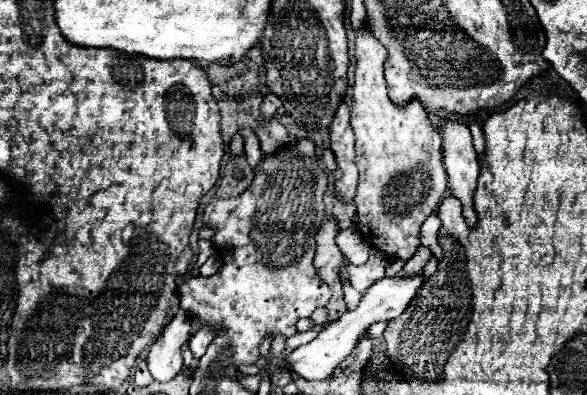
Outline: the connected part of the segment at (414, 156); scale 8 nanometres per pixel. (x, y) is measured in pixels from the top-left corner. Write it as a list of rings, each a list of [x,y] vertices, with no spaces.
[[[368,26],[356,32],[356,76],[352,88],[352,130],[356,134],[356,166],[360,172],[356,192],[356,226],[368,240],[368,244],[386,256],[410,260],[420,246],[420,226],[438,208],[440,198],[446,190],[446,172],[442,162],[442,138],[432,128],[432,120],[420,102],[408,102],[400,108],[390,104],[384,80],[386,48],[374,38]]]

